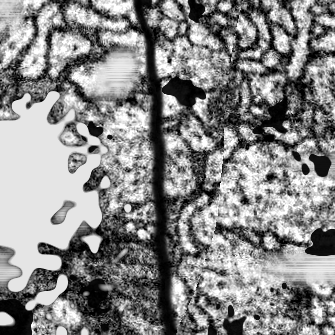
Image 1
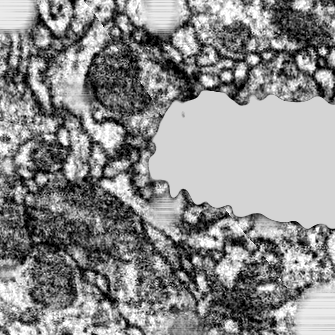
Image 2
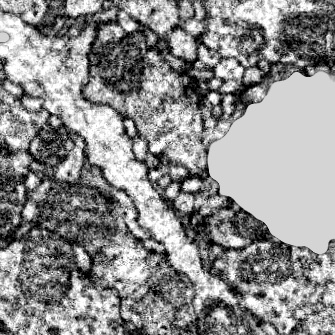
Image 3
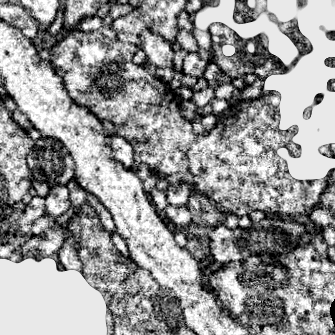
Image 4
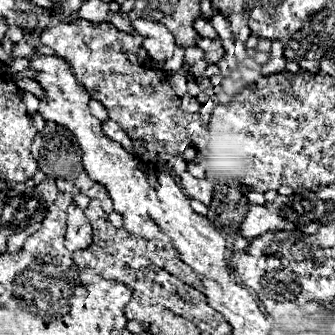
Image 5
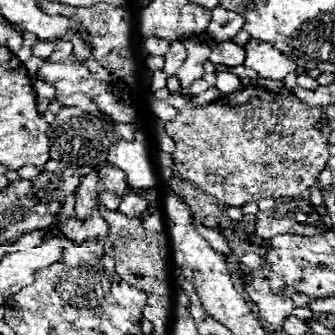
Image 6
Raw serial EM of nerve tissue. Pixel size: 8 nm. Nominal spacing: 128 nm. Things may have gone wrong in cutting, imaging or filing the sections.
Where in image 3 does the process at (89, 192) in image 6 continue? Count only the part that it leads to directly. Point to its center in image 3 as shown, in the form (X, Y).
(84, 260)

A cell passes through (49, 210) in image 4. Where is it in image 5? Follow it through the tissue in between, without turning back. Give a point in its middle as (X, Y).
(31, 302)

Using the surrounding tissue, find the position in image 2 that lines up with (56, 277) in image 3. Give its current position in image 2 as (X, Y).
(63, 286)

